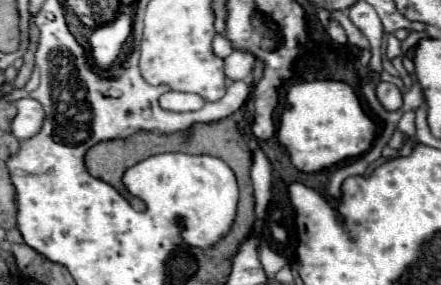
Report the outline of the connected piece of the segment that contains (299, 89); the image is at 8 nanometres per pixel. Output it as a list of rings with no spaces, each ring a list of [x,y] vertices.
[[[302,81],[290,87],[288,91],[288,107],[280,115],[280,127],[278,127],[278,141],[288,149],[290,161],[300,171],[322,171],[326,167],[332,167],[348,157],[358,157],[366,153],[372,145],[372,139],[376,137],[376,123],[366,115],[366,111],[360,105],[360,99],[356,97],[354,89],[342,81]]]

